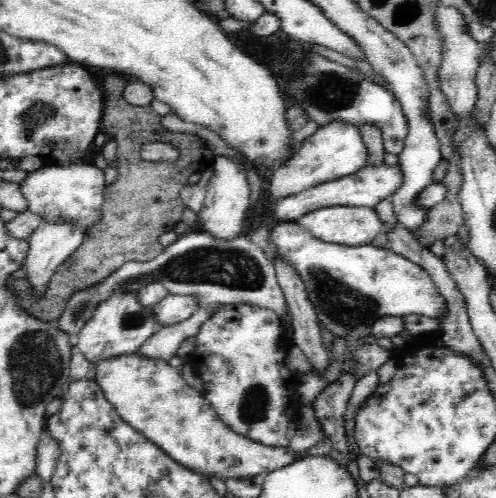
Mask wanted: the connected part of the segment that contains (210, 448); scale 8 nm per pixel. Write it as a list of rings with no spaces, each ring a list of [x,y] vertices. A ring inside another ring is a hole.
[[[127,354],[109,358],[96,364],[95,381],[105,394],[106,401],[114,406],[120,417],[133,426],[136,431],[162,449],[176,463],[198,473],[204,478],[216,477],[226,482],[228,479],[245,479],[257,474],[270,474],[298,459],[300,453],[286,451],[284,447],[268,447],[234,432],[216,415],[213,407],[197,391],[182,379],[180,371],[166,361]]]

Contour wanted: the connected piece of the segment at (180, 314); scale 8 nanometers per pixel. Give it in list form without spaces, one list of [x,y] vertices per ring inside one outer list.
[[[167,295],[153,307],[153,314],[159,328],[168,328],[190,318],[198,308],[192,296]]]

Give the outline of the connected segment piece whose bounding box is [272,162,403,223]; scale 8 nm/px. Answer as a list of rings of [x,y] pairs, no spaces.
[[[383,162],[378,164],[378,166],[366,164],[366,166],[357,170],[354,174],[322,183],[308,190],[298,192],[298,194],[292,194],[292,196],[280,199],[274,208],[274,214],[272,214],[273,222],[295,222],[300,216],[322,207],[353,206],[374,209],[382,200],[391,199],[398,187],[402,186],[402,183],[403,174],[399,163],[387,165]]]

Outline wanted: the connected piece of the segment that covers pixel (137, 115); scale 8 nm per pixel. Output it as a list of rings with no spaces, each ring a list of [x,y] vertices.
[[[122,75],[100,81],[103,91],[102,140],[116,139],[119,160],[118,178],[104,189],[101,221],[84,233],[82,244],[56,270],[50,280],[50,290],[38,302],[33,300],[31,287],[22,274],[18,274],[18,280],[7,283],[7,290],[17,296],[19,308],[45,323],[58,320],[74,292],[100,283],[124,262],[146,262],[162,254],[165,247],[158,243],[158,237],[181,227],[185,204],[179,197],[180,190],[189,184],[188,179],[192,174],[205,175],[214,164],[216,154],[206,146],[204,140],[200,140],[200,144],[176,144],[180,158],[174,161],[143,161],[140,148],[157,140],[166,142],[169,130],[163,127],[162,117],[150,105],[132,106],[122,99],[122,88],[129,81]]]

